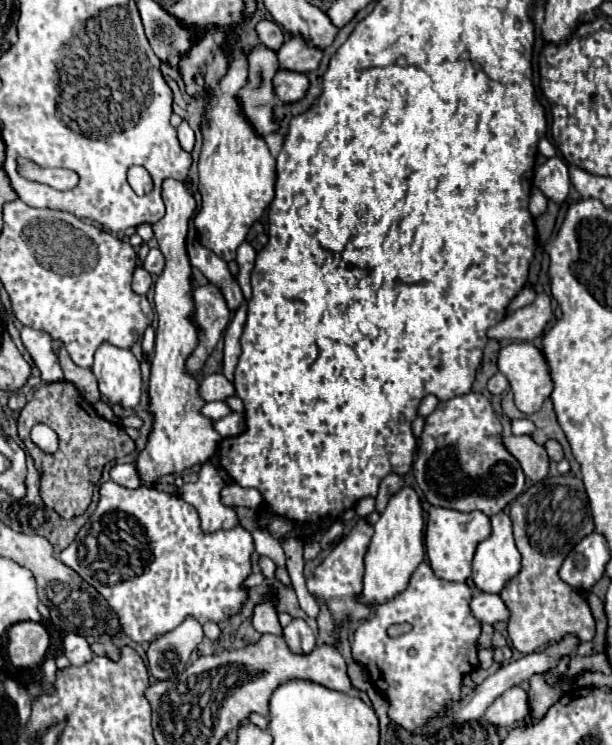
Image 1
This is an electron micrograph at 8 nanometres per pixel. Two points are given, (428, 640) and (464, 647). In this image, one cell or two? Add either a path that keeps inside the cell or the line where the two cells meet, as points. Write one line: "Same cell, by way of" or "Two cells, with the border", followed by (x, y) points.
Same cell, by way of (444, 640)

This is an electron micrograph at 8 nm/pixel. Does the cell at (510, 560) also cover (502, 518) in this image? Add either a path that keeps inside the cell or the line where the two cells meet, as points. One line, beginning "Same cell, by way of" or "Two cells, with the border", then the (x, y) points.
Same cell, by way of (511, 556), (499, 550), (501, 535)

